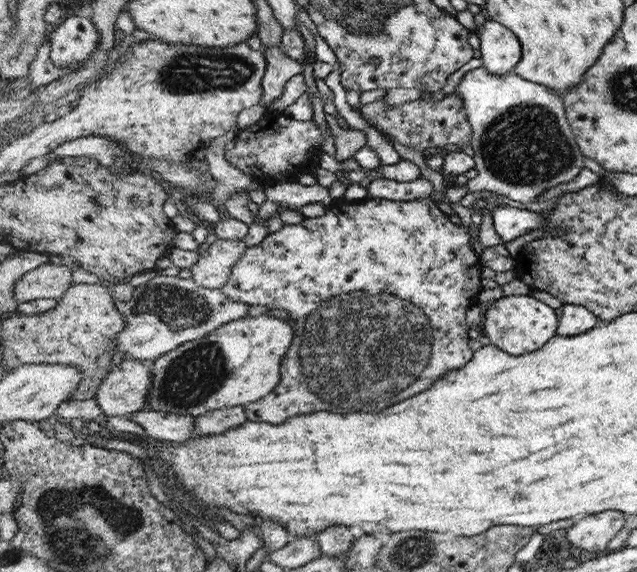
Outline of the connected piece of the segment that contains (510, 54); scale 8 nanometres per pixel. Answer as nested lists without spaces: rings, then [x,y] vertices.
[[[490,18],[479,27],[477,35],[480,39],[480,59],[486,70],[494,70],[494,74],[512,72],[521,62],[521,41],[502,23]]]

